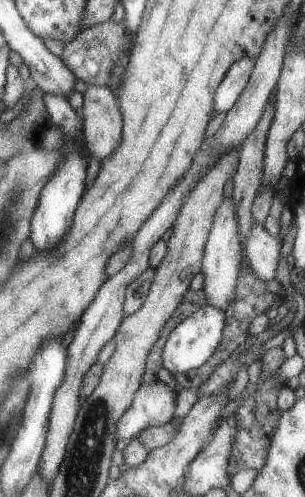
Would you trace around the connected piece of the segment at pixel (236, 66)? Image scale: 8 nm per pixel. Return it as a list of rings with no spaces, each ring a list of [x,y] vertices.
[[[241,57],[227,68],[213,93],[212,112],[226,113],[235,104],[253,67],[254,60],[251,57]]]

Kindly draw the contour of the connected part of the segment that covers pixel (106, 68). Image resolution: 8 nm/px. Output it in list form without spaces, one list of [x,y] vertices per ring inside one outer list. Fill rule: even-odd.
[[[109,18],[81,29],[78,35],[64,46],[60,58],[76,80],[82,80],[86,85],[105,87],[114,63],[121,59],[129,48],[130,38],[124,20],[113,22]]]

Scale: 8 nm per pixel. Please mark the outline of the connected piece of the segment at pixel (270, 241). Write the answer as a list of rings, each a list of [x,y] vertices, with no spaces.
[[[252,222],[250,233],[243,244],[250,270],[259,280],[267,282],[275,276],[281,244],[278,237],[269,235],[263,226]]]

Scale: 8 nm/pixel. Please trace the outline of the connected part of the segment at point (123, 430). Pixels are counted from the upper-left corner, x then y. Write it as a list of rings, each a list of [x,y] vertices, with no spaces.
[[[153,381],[134,392],[132,403],[116,422],[115,440],[121,445],[147,427],[156,427],[173,420],[174,390],[161,381]]]

